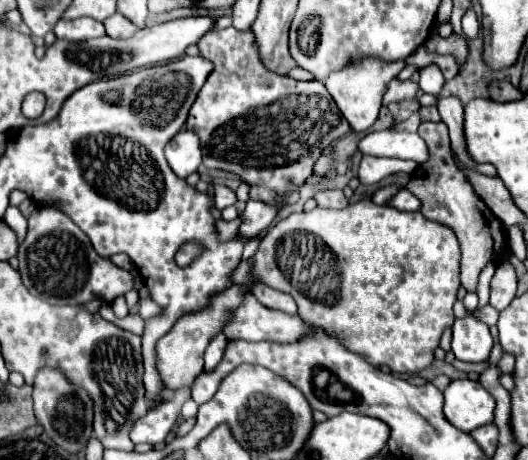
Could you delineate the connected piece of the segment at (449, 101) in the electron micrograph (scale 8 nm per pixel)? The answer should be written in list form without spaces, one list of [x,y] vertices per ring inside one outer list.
[[[423,94],[419,98],[421,106],[431,106],[437,104],[441,120],[447,124],[449,128],[449,138],[451,138],[451,146],[457,152],[459,160],[467,166],[475,166],[475,162],[469,162],[469,158],[465,158],[465,148],[461,148],[461,116],[463,116],[463,102],[457,96],[447,96],[447,98],[435,98],[429,94]]]

